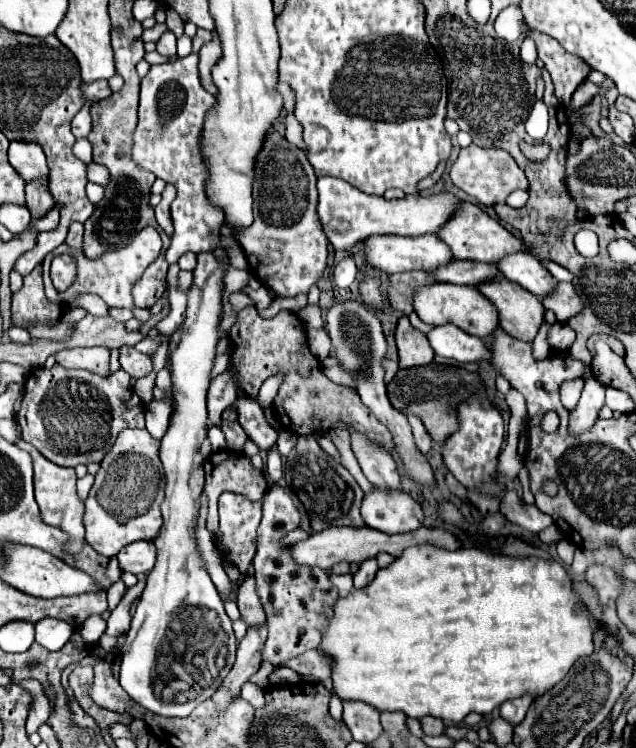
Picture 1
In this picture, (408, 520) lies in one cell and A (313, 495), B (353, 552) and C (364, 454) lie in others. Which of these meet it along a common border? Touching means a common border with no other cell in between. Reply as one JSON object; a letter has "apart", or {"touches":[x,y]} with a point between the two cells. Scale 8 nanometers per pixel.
{"A":{"touches":[360,511]},"B":{"touches":[392,534]},"C":{"touches":[386,489]}}

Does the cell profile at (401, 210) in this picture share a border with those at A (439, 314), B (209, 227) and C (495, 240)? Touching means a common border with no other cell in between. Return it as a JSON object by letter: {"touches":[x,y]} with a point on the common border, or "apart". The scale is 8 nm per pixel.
{"A":"apart","B":"apart","C":{"touches":[450,216]}}

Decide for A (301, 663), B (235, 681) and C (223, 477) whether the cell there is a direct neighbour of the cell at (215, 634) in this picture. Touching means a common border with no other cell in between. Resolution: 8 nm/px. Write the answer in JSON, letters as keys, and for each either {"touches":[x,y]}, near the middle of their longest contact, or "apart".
{"A":"apart","B":{"touches":[228,671]},"C":{"touches":[204,475]}}

